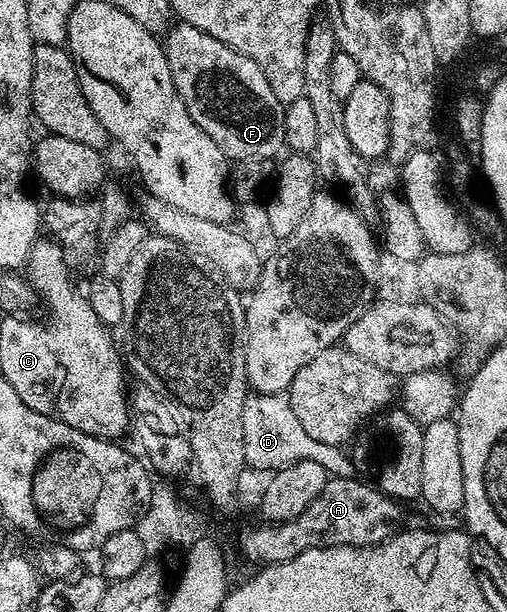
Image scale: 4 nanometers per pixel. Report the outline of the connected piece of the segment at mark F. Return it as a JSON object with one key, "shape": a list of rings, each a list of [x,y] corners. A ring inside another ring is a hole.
{"shape":[[[183,21],[167,32],[166,54],[174,85],[190,117],[225,157],[232,161],[275,160],[281,154],[279,151],[285,146],[285,108],[274,97],[262,69],[250,57]]]}

